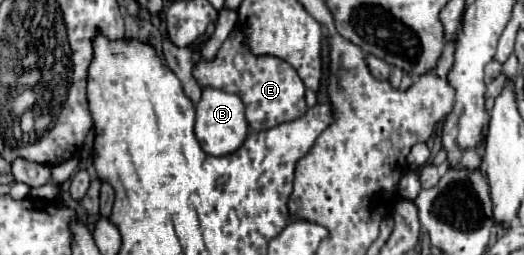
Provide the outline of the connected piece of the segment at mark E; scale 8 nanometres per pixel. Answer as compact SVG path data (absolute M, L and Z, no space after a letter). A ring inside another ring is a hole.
M233 31L227 37L227 41L219 49L215 61L211 61L211 63L199 61L195 65L195 79L199 81L199 85L209 85L209 87L239 95L241 101L245 103L245 117L247 117L251 131L271 129L281 123L289 123L293 119L299 119L307 113L306 87L299 79L297 71L289 63L285 63L277 57L251 55L249 49L245 49L245 45L243 45L241 31Z

